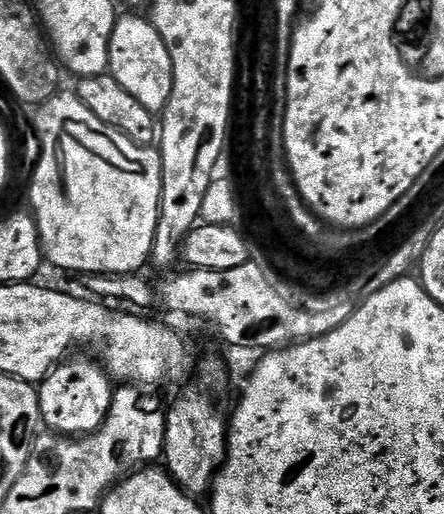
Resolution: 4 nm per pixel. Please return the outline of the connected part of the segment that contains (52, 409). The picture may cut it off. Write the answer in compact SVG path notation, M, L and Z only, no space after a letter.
M89 357L73 358L59 362L37 387L42 420L55 434L67 436L95 434L108 416L115 387L112 385L110 375L97 361Z

